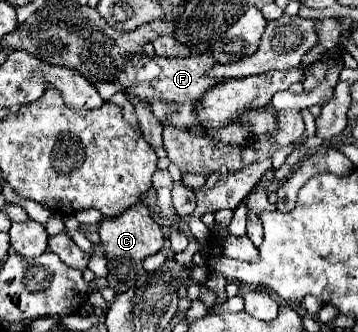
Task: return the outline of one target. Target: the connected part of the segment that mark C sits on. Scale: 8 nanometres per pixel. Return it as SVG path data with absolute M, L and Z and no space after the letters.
M138 203L134 207L130 207L128 211L124 211L120 217L114 217L114 219L104 219L98 227L98 233L100 233L100 247L106 255L106 259L110 261L108 263L108 283L110 287L114 287L116 293L124 293L128 291L130 287L134 287L136 279L144 273L142 271L142 261L148 257L148 255L154 255L162 249L164 245L164 235L162 235L162 227L148 215L148 209L146 205Z

